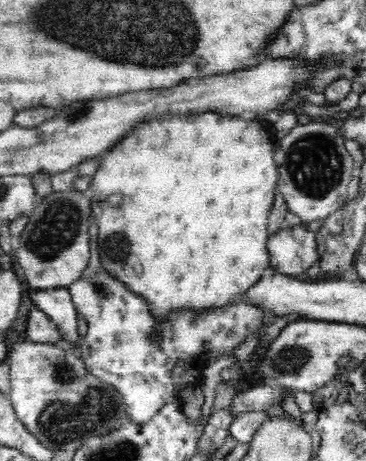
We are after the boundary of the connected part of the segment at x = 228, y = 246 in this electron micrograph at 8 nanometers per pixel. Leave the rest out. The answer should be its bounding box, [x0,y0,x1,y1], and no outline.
[90,113,280,325]

